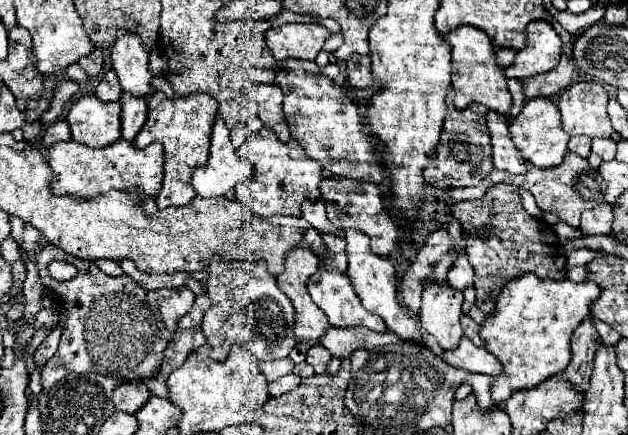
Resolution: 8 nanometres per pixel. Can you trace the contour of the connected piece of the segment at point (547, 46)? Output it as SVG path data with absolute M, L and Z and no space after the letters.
M532 21L526 29L526 47L524 51L518 51L514 63L506 67L506 79L524 79L524 77L534 77L538 73L552 71L560 61L560 49L562 49L562 41L554 31L554 27L548 25L546 21Z

